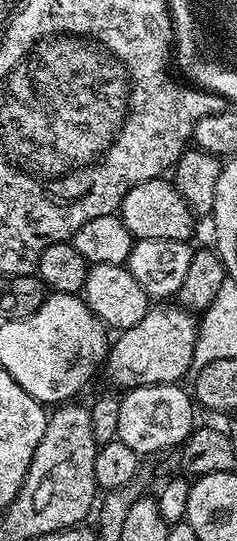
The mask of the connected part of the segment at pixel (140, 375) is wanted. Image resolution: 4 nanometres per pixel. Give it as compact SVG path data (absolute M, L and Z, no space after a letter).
M160 303L157 307L149 308L148 314L134 327L123 330L119 334L117 341L111 342L110 348L106 354L106 369L112 376L114 384L120 388L120 391L146 387L147 385L171 385L179 382L180 377L184 377L193 368L194 347L196 346L196 330L198 321L189 310L176 303Z

